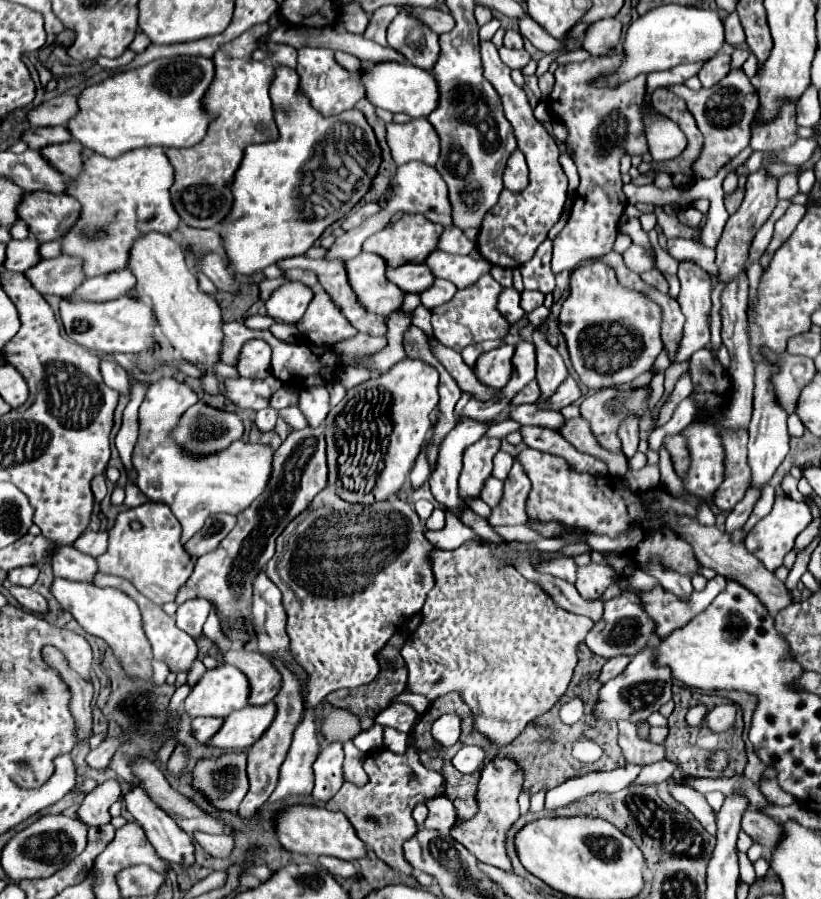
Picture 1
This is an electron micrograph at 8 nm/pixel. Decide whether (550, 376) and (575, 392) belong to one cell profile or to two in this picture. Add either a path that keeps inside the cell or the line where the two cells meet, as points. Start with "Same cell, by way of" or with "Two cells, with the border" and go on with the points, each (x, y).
Two cells, with the border (538, 402), (544, 401), (546, 398), (549, 398), (551, 395), (554, 395), (555, 391), (562, 385), (562, 382), (566, 380), (568, 375)

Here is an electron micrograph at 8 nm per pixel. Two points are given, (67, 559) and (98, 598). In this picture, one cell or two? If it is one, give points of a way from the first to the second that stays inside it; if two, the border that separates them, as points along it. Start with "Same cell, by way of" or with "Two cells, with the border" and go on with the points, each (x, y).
Two cells, with the border (54, 578), (60, 577), (64, 578), (64, 580), (92, 582)

